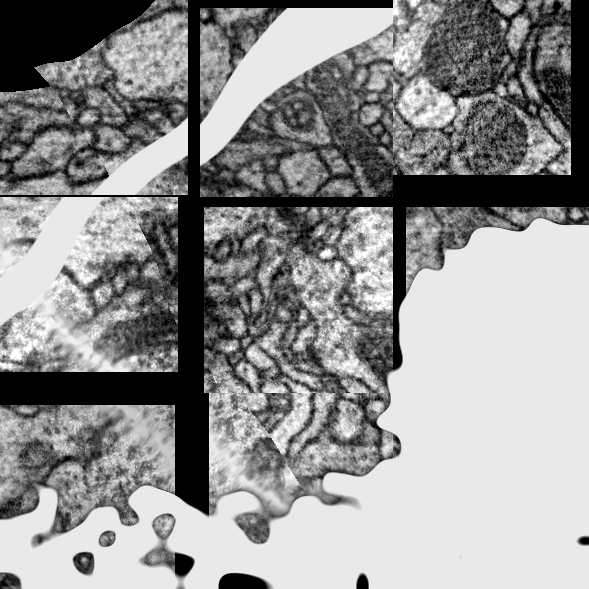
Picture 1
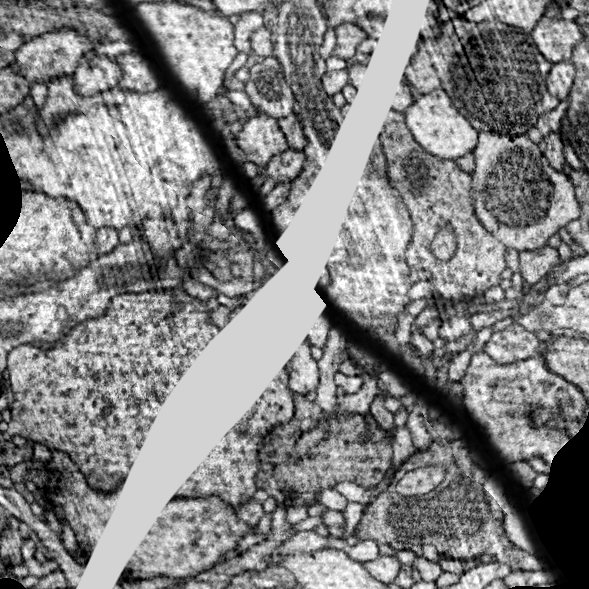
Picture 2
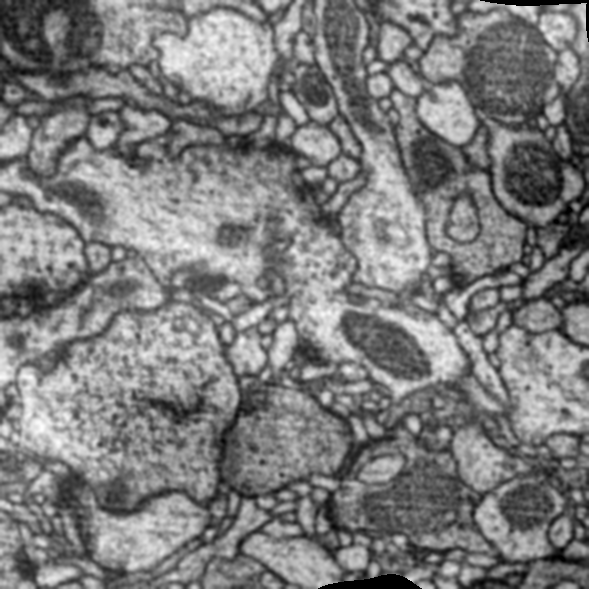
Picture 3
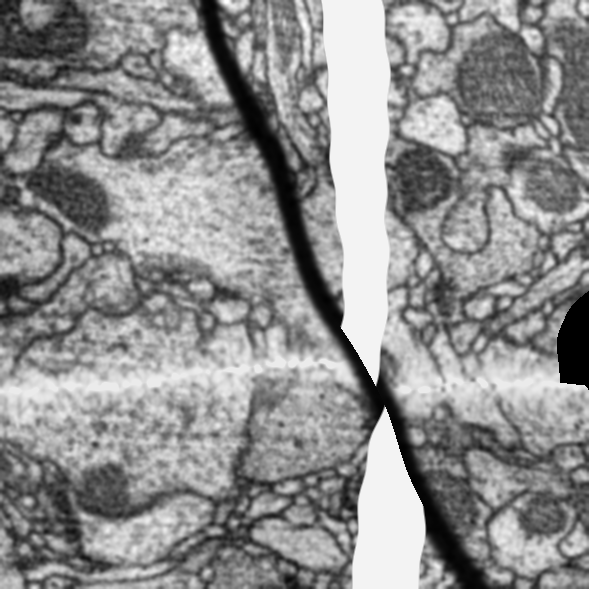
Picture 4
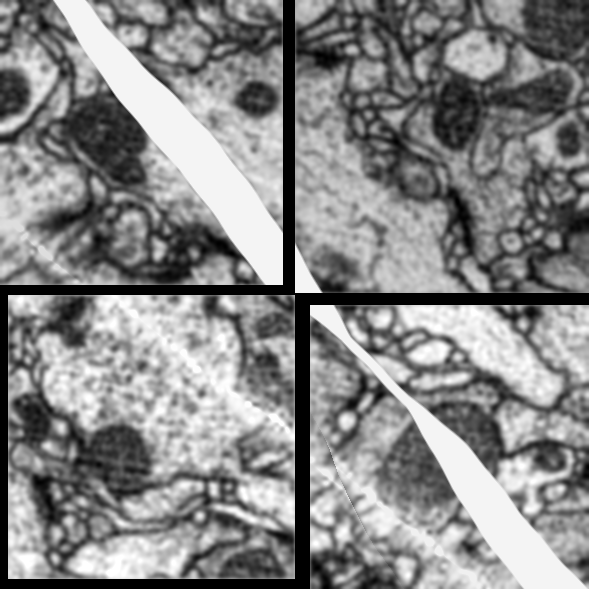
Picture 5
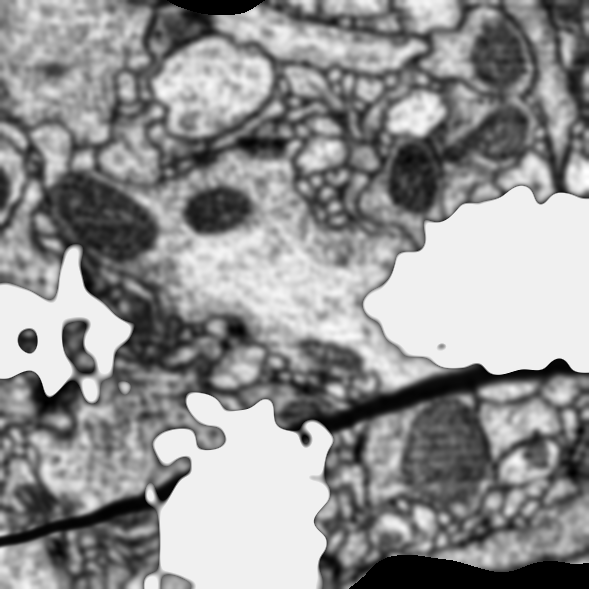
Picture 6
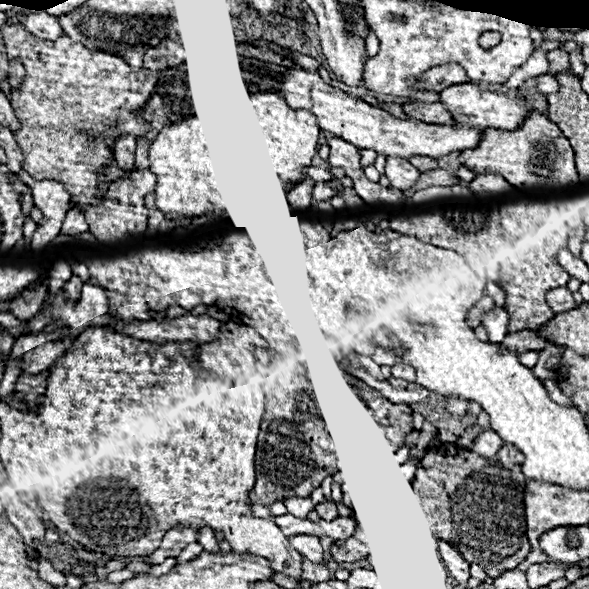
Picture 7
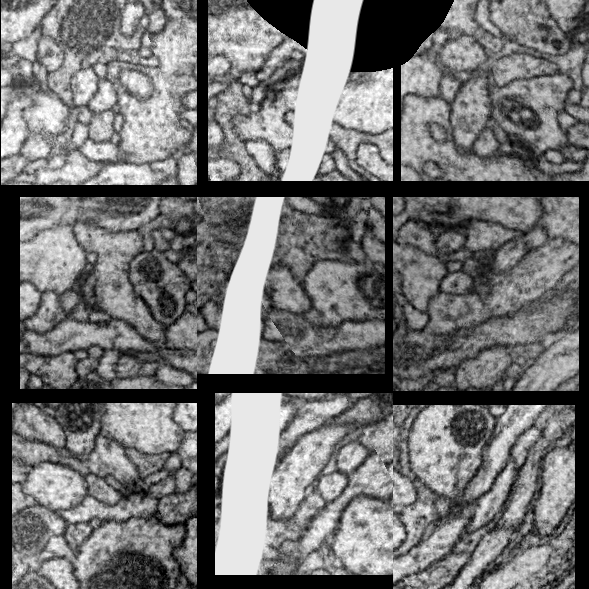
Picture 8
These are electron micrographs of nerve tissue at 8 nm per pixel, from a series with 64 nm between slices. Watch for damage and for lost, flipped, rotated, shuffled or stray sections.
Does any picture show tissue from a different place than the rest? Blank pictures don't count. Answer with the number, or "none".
8

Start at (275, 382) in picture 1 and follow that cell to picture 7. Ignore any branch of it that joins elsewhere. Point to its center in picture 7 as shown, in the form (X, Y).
(233, 353)

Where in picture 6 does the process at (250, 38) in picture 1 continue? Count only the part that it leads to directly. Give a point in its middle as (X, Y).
(310, 83)

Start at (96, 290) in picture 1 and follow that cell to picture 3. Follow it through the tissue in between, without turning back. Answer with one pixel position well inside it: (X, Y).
(99, 257)

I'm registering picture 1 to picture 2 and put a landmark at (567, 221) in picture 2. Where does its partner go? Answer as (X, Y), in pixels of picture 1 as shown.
(546, 160)

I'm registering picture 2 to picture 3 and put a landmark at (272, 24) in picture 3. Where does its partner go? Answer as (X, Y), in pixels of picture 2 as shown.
(234, 23)

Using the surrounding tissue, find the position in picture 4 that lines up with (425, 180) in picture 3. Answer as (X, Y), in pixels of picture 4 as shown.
(420, 191)

